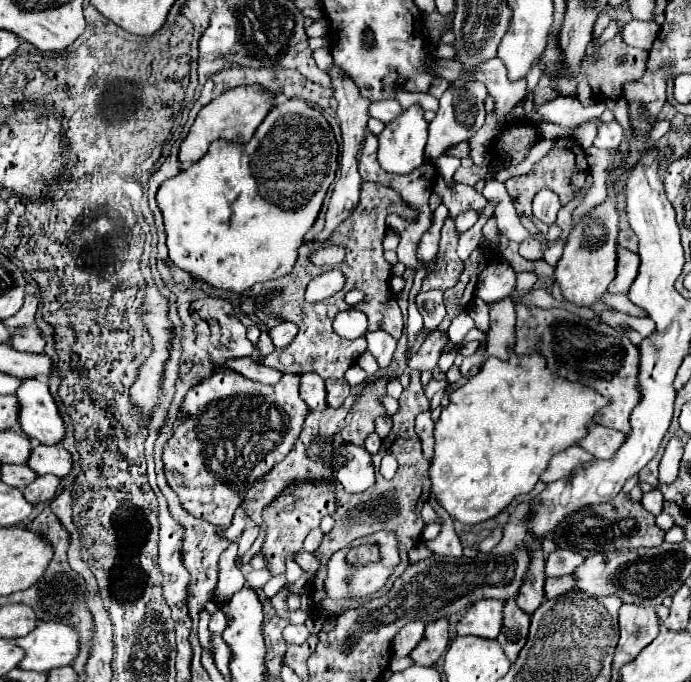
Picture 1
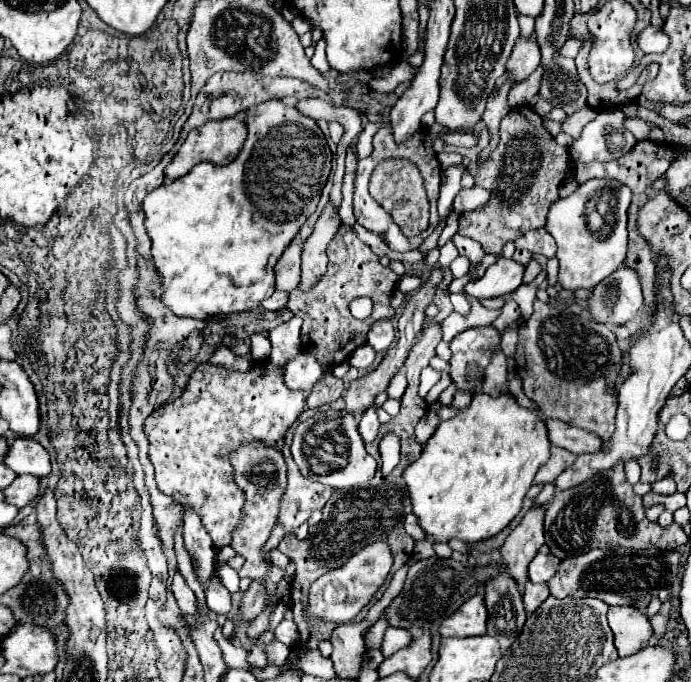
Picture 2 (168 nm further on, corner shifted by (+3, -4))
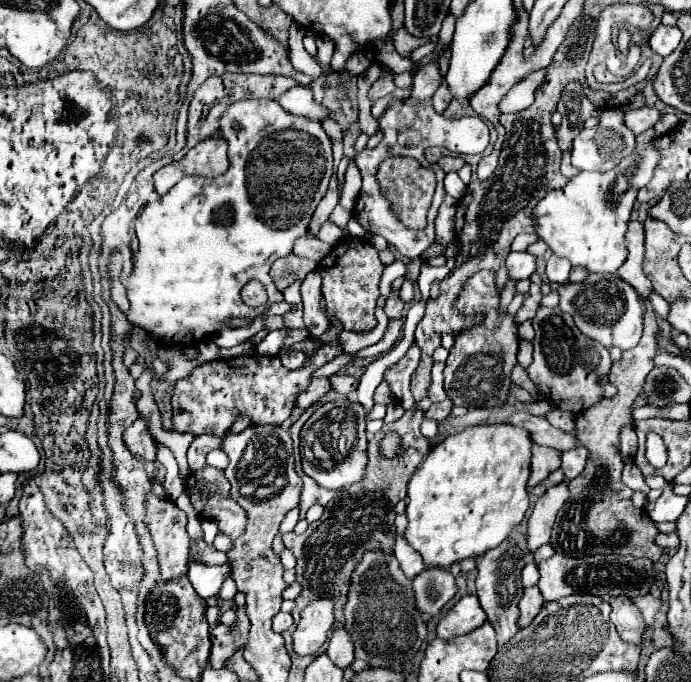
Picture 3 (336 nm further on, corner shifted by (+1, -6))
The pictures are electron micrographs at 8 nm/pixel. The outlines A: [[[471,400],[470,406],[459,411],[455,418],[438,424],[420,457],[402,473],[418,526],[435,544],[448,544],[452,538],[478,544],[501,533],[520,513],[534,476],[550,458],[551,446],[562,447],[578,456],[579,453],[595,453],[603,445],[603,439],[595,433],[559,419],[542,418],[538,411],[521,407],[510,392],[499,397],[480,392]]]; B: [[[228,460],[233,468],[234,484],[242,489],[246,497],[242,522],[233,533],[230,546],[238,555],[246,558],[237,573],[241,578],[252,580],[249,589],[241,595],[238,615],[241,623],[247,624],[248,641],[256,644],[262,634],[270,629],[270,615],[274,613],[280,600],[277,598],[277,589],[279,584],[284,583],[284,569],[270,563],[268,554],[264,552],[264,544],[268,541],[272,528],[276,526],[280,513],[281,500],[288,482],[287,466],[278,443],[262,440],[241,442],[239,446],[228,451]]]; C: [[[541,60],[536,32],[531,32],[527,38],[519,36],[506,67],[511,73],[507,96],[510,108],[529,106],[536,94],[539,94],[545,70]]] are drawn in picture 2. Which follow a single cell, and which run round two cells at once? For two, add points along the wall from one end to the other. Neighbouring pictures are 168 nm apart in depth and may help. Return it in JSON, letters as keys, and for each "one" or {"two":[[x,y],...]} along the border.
{"A":{"two":[[543,418],[546,436],[551,445]]},"B":{"two":[[252,580],[256,579],[262,585],[265,600],[261,611],[246,623]]},"C":{"two":[[540,65],[522,80],[510,83]]}}

